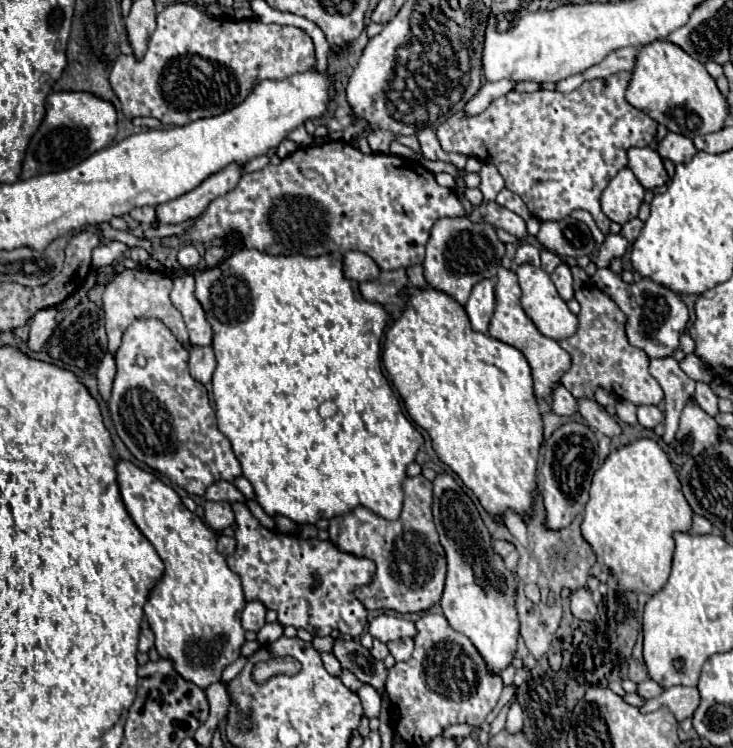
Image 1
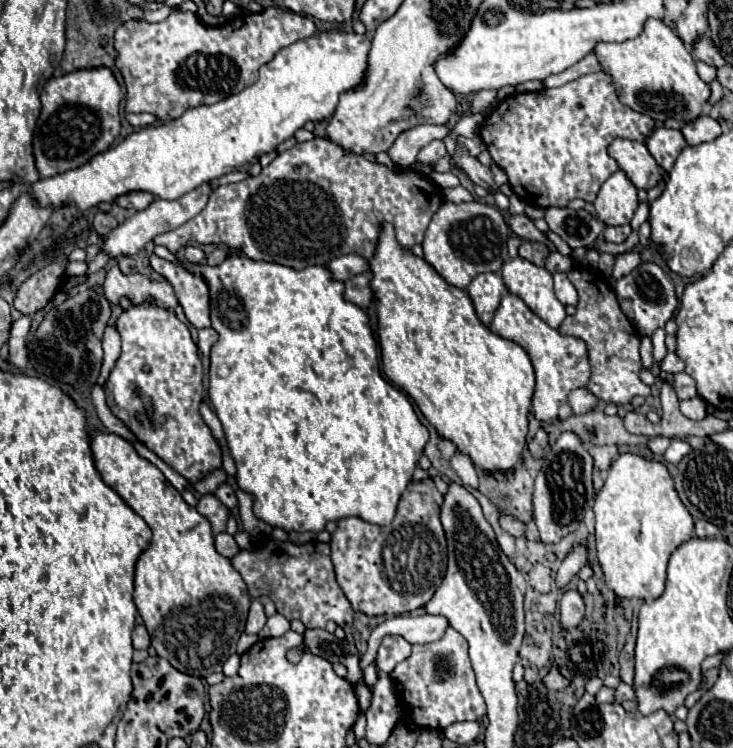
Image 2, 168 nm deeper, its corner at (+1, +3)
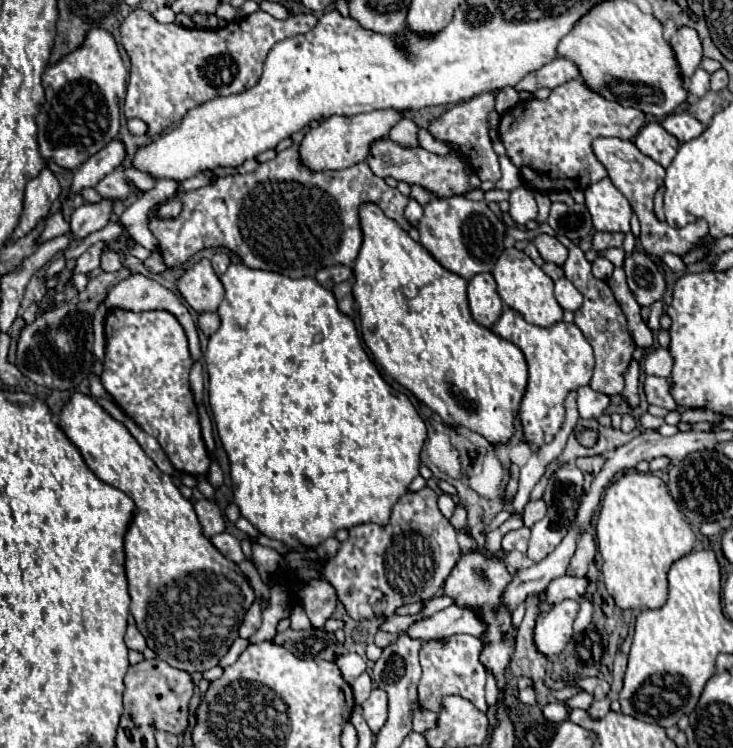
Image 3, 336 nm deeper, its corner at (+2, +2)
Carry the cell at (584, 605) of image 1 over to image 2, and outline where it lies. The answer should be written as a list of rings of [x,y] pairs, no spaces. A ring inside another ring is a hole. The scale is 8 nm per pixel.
[[[565,591],[559,609],[561,609],[561,619],[559,619],[561,627],[567,631],[575,629],[585,615],[585,605],[583,605],[583,599],[577,591]]]

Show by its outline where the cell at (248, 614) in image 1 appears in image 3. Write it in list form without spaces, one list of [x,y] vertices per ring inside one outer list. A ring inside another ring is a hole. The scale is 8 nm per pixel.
[[[254,602],[250,606],[250,610],[248,610],[242,626],[240,626],[240,636],[242,638],[250,638],[260,628],[260,624],[262,624],[262,608],[260,608],[258,602]]]

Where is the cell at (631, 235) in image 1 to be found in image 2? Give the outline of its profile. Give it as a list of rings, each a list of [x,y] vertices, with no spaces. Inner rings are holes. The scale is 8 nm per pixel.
[[[629,225],[607,227],[605,233],[603,233],[603,237],[605,237],[605,241],[611,241],[611,243],[623,243],[629,233],[631,233],[631,227],[629,227]]]

